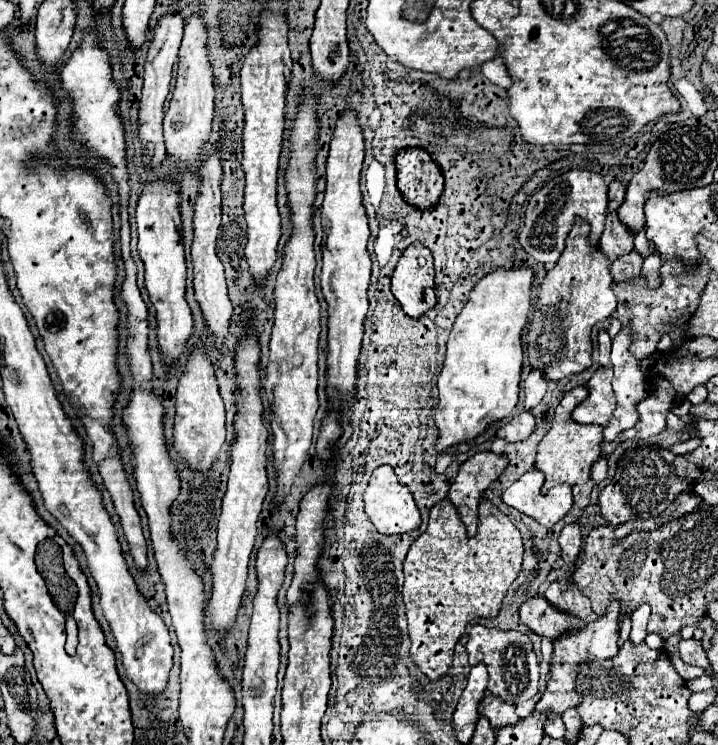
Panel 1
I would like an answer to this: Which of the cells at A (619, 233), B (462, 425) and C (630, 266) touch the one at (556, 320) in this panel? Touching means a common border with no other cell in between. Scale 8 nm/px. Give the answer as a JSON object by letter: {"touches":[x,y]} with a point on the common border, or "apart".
{"A":{"touches":[604,253]},"B":{"touches":[528,319]},"C":{"touches":[611,273]}}

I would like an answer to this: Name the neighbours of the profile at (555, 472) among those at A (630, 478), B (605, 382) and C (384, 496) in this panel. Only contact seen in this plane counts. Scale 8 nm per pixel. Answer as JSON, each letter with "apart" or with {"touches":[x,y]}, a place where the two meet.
{"A":"apart","B":{"touches":[581,403]},"C":"apart"}

